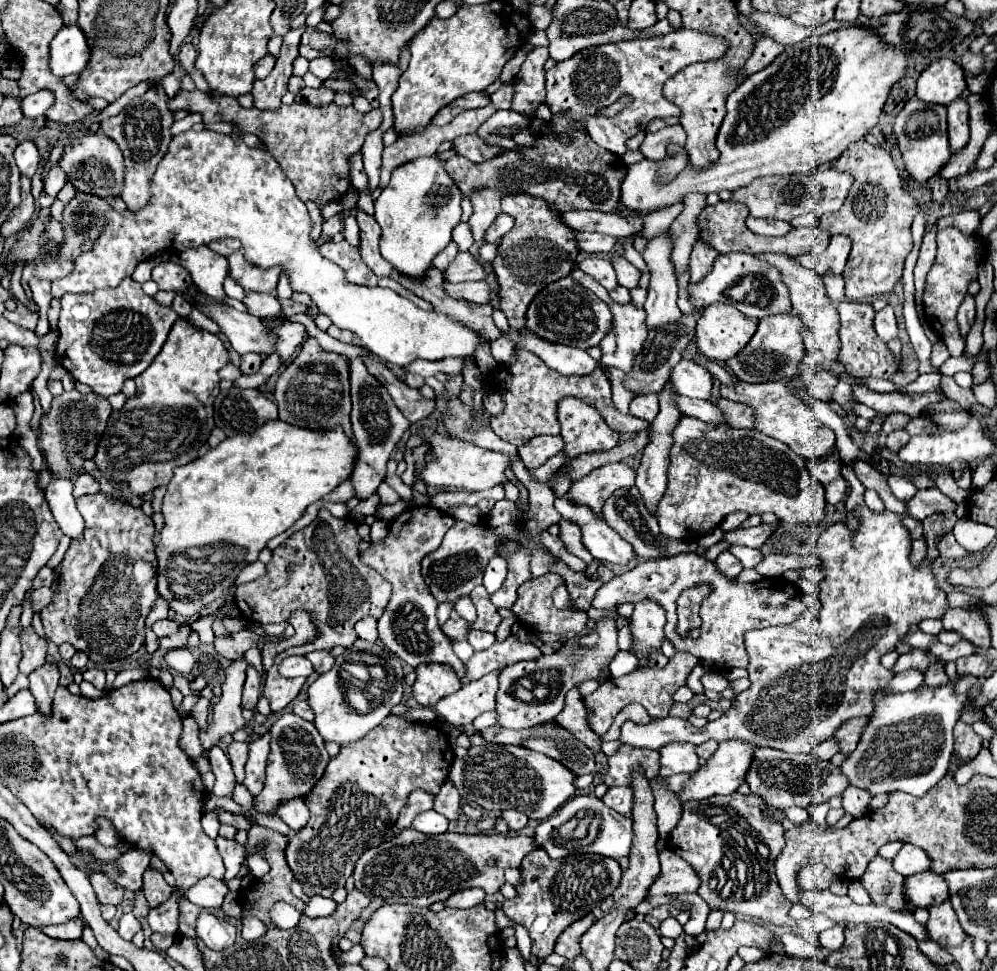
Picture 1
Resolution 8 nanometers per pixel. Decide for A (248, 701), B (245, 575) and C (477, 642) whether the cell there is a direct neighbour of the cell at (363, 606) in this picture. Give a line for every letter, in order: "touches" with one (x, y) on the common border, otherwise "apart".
A: touches (262, 684)
B: touches (255, 579)
C: apart

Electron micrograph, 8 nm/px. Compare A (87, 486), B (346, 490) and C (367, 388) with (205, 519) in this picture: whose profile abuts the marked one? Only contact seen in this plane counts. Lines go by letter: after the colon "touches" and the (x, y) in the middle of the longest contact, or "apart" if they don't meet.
A: apart
B: touches (336, 486)
C: touches (355, 457)

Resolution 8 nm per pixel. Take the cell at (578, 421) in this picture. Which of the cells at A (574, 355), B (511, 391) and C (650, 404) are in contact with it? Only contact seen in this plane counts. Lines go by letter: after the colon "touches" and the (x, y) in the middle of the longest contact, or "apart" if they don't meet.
A: apart
B: touches (588, 405)
C: apart

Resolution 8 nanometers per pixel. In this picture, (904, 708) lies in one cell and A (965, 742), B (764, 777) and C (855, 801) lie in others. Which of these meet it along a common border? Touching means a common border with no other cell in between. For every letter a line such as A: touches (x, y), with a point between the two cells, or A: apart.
A: touches (953, 735)
B: touches (844, 775)
C: touches (861, 789)

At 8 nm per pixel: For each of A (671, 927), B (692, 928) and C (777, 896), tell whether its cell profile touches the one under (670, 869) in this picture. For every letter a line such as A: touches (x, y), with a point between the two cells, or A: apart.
A: apart
B: touches (685, 893)
C: touches (687, 864)

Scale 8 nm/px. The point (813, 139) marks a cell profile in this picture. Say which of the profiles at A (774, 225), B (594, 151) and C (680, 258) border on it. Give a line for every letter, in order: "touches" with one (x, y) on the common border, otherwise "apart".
A: apart
B: touches (621, 185)
C: touches (694, 193)

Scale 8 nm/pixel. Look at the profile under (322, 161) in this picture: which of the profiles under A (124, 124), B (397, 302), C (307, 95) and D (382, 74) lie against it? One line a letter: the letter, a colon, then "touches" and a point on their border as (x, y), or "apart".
A: touches (168, 108)
B: touches (284, 174)
C: touches (313, 106)
D: touches (381, 115)

